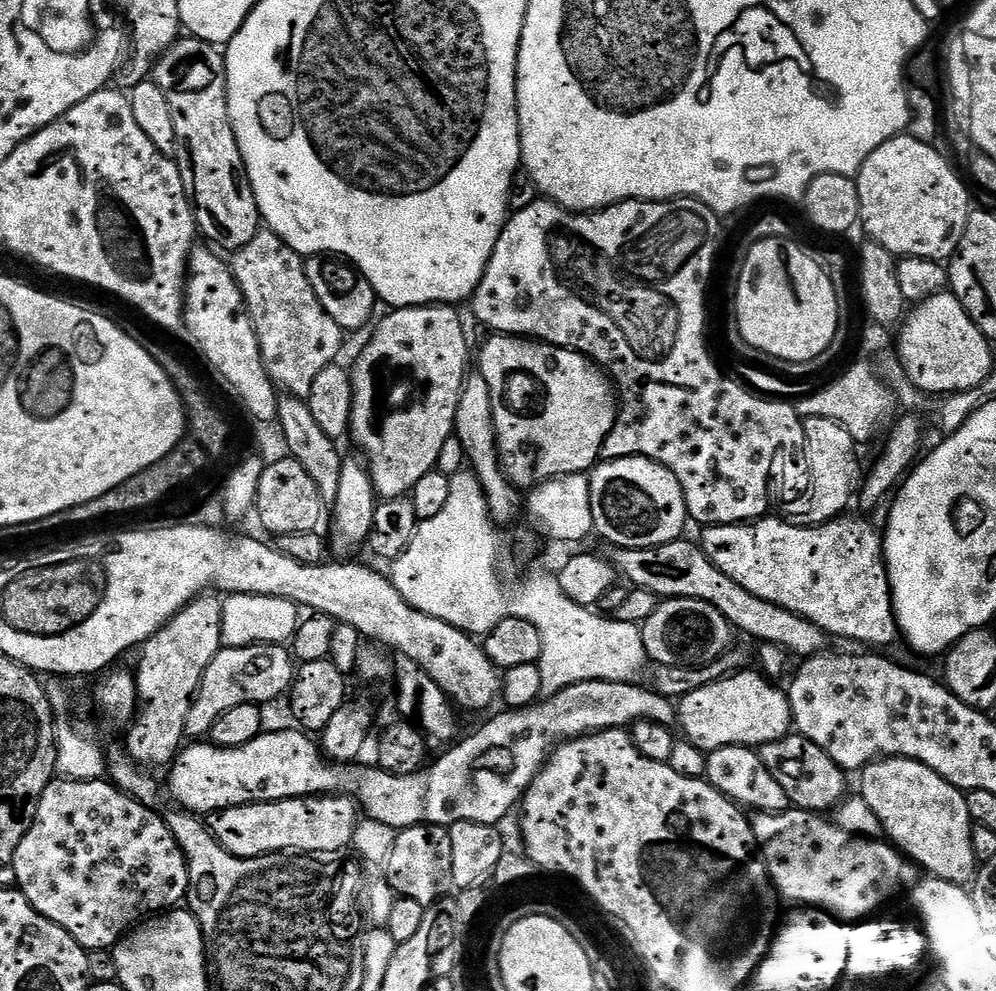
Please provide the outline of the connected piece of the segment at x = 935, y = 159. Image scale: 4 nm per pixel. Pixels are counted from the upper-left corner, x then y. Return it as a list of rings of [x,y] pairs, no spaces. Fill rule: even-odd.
[[[907,134],[896,136],[870,153],[854,179],[860,203],[858,224],[861,229],[864,227],[864,236],[869,241],[881,244],[897,258],[909,256],[941,262],[951,261],[952,255],[960,249],[970,215],[969,185],[960,181],[959,174],[948,165],[947,158],[936,146],[918,142]]]

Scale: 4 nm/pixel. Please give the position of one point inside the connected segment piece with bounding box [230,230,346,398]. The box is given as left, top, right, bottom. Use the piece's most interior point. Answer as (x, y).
(297, 339)

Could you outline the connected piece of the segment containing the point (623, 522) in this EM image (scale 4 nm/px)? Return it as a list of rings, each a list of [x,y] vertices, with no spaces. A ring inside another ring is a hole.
[[[624,456],[620,460],[597,463],[590,473],[590,506],[594,510],[595,535],[618,548],[657,548],[671,540],[681,539],[685,535],[684,523],[690,520],[678,478],[645,456]]]

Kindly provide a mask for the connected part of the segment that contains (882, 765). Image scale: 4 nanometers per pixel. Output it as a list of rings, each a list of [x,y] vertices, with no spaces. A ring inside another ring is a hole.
[[[878,760],[859,773],[859,795],[882,822],[884,836],[929,877],[965,886],[973,883],[978,861],[972,841],[968,797],[942,774],[917,760]]]

